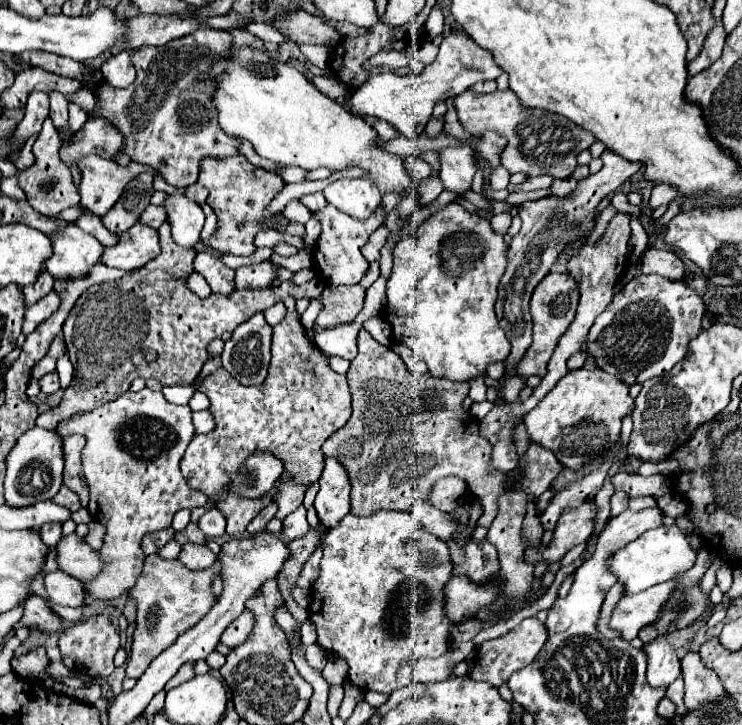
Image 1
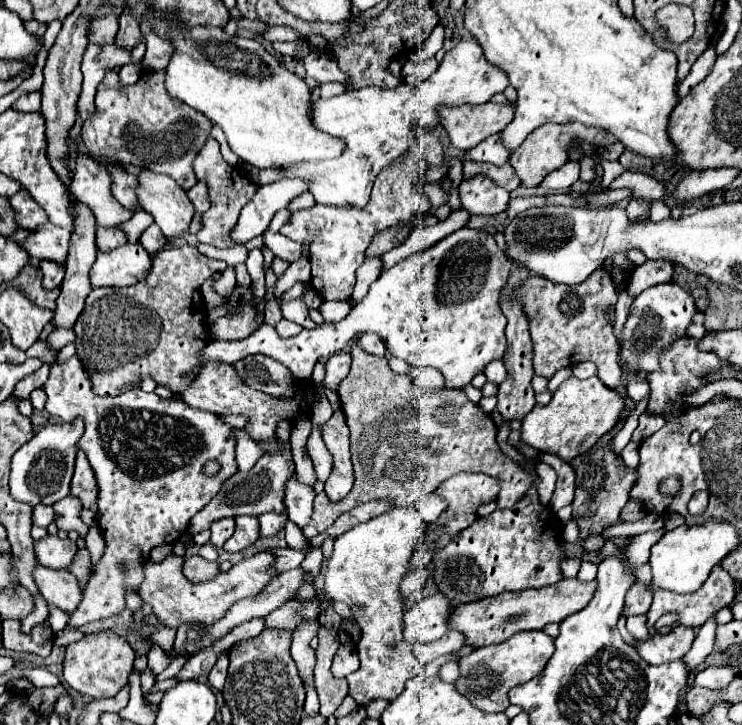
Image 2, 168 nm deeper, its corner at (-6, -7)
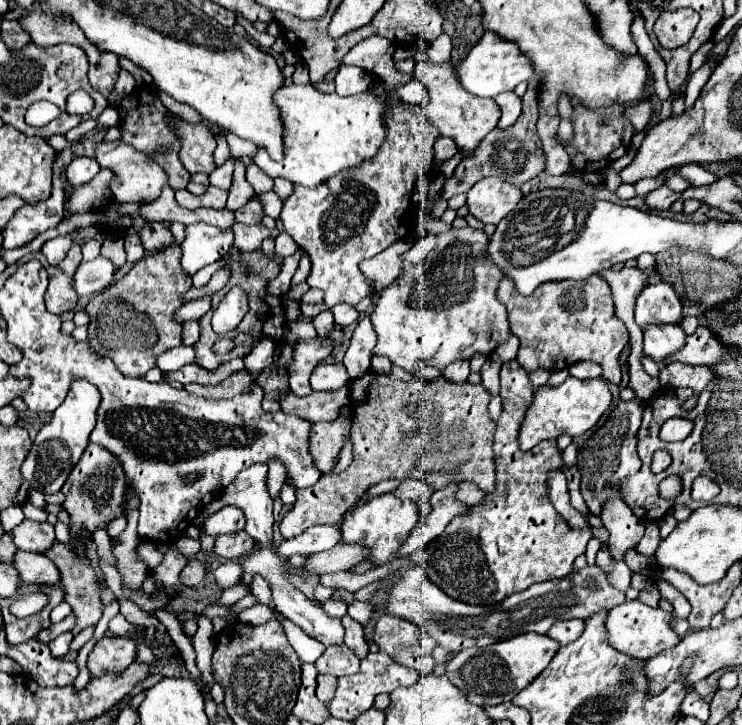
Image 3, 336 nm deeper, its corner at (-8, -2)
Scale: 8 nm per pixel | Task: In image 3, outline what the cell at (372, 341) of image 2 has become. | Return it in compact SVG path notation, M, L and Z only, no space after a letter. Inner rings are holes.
M364 317L358 321L354 329L350 347L342 361L350 379L358 379L370 371L370 353L374 345L376 345L376 333L372 329L370 317Z

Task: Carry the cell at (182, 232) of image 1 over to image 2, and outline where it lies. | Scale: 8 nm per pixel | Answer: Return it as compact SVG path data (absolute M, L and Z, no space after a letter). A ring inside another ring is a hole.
M150 170L138 174L138 202L154 216L154 222L162 228L168 240L182 238L194 218L194 206L186 192L164 174L154 174Z

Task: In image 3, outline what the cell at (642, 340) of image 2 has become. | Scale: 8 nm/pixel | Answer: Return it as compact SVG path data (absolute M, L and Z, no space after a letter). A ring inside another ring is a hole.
M666 281L650 283L636 299L636 323L678 323L682 319L682 301Z

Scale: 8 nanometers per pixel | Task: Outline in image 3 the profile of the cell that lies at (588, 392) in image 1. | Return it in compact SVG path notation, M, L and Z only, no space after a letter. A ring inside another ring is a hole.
M568 377L558 387L550 387L550 385L538 387L534 393L534 401L528 407L524 421L520 425L520 435L518 435L520 449L530 451L534 445L538 445L544 439L554 439L560 435L578 437L578 435L586 433L588 429L592 429L598 423L602 413L608 409L610 401L612 401L612 395L610 395L608 383L602 377L598 377L598 379Z

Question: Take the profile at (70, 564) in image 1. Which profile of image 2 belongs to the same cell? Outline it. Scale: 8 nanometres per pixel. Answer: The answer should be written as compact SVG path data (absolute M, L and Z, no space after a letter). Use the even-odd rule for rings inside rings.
M48 534L46 538L34 544L34 550L38 554L38 564L54 570L68 570L70 564L74 562L78 546L70 538L62 540L58 536Z

